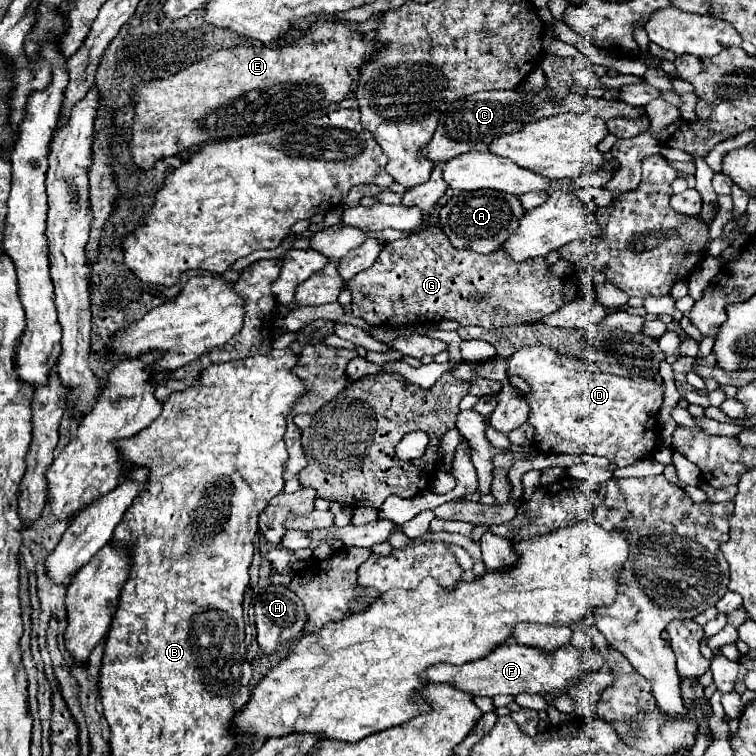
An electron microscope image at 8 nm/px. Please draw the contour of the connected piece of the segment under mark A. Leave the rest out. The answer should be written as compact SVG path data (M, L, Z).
M472 190L454 194L440 208L440 226L444 234L450 238L452 246L474 250L480 254L492 254L500 250L500 246L508 240L508 236L516 230L518 220L524 216L524 208L514 194L498 192L498 190Z

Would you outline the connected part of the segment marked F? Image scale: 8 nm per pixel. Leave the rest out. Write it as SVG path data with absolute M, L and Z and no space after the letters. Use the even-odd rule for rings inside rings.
M590 642L592 652L584 654L576 646L566 644L556 650L542 650L534 646L524 646L524 644L502 644L498 646L492 654L486 658L480 658L470 664L462 666L452 666L452 664L440 664L428 668L424 672L424 678L428 682L448 682L458 686L464 692L470 692L474 696L498 696L498 694L546 694L552 690L560 690L566 684L574 682L576 676L582 676L584 672L598 672L606 668L604 656L596 650L596 646Z

